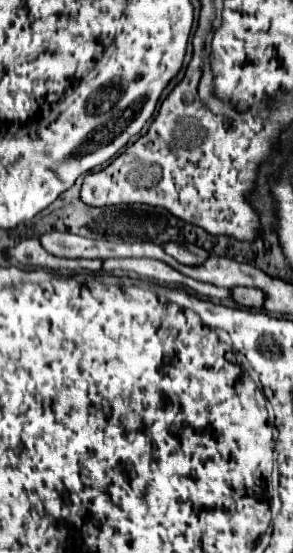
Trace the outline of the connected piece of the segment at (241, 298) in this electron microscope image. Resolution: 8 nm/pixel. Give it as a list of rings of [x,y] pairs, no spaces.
[[[234,288],[232,298],[246,308],[256,308],[260,310],[264,306],[264,292],[258,288]]]

